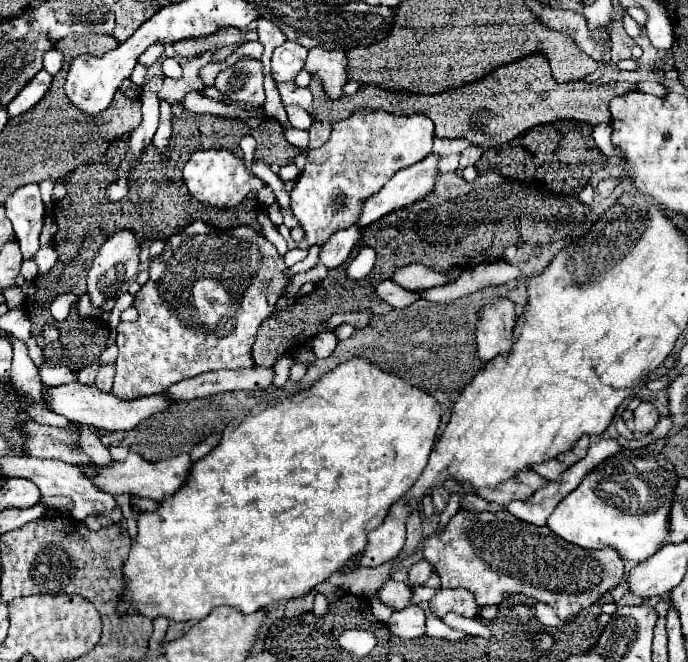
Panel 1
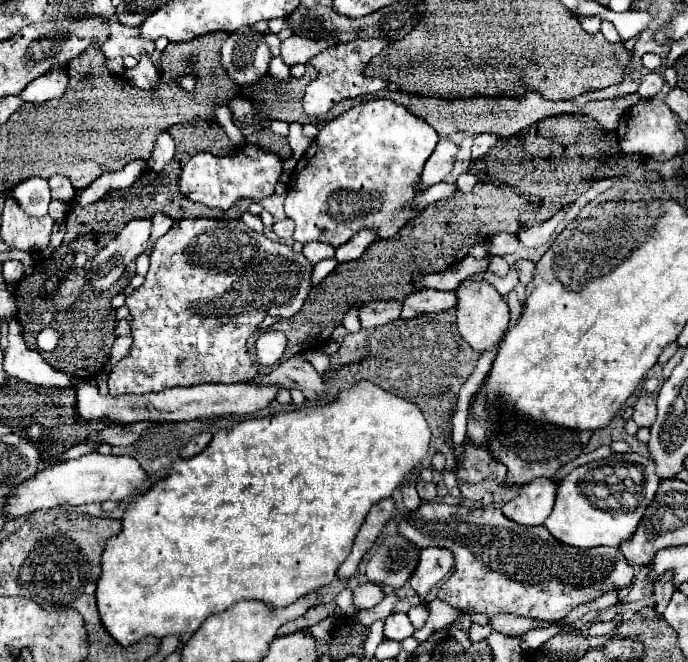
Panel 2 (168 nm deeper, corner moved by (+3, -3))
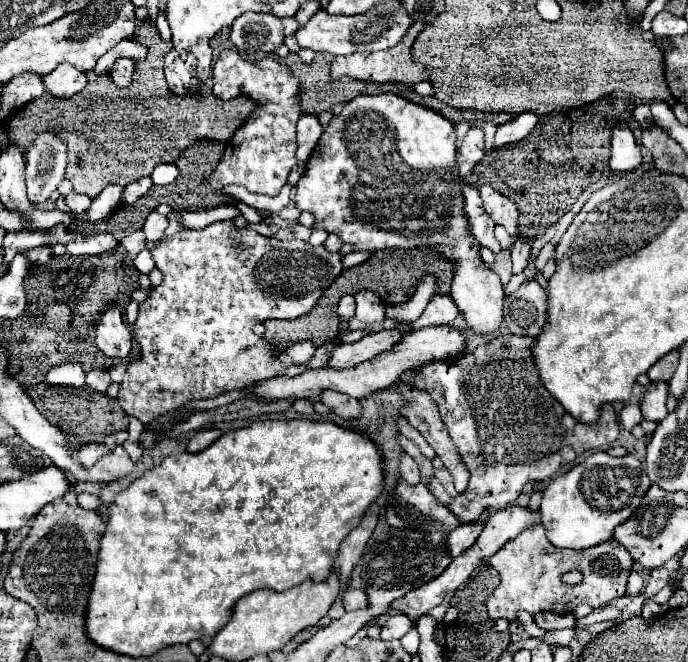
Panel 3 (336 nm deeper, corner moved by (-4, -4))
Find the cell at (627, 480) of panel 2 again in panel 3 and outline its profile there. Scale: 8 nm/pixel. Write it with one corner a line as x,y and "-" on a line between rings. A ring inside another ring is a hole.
598,451
568,473
552,479
544,489
540,511
546,537
556,547
568,549
586,549
610,541
614,527
626,523
626,519
634,515
650,485
646,469
632,453
626,457
612,457

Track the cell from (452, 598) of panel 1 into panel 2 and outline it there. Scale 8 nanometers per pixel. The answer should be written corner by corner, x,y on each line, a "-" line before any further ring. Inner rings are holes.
419,604
419,606
411,608
407,614
409,614
411,623
415,628
423,628
423,626
425,626
425,622
427,622
427,616
429,616
429,608
427,608
427,606
423,606
423,604

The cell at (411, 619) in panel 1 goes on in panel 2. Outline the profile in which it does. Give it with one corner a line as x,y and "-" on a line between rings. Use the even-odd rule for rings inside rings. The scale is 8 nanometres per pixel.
395,612
395,614
391,614
391,616
385,618
385,630
383,630
385,638
401,642
401,640
413,636
413,632
415,632
415,628
413,628
413,624
411,624
411,620
409,620
407,614

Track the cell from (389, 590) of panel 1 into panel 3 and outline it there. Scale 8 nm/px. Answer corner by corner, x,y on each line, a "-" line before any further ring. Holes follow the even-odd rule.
348,589
342,593
342,603
346,611
362,611
368,607
368,595
364,589

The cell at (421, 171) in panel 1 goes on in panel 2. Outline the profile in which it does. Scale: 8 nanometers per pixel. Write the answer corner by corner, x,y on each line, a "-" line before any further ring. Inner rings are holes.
441,140
437,144
435,152
431,154
431,158
427,160
427,164
423,168
419,190
427,190
429,186
441,182
447,174
451,174
453,164
457,160
457,150
459,150
459,146
449,140

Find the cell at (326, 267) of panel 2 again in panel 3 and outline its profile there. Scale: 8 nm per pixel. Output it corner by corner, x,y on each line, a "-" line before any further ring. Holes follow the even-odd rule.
358,251
346,253
346,255
342,255
342,267
346,269
346,267
352,267
352,265
358,265
358,263
366,261
368,255
370,255
370,253
364,253
364,251
362,251
362,253
358,253

